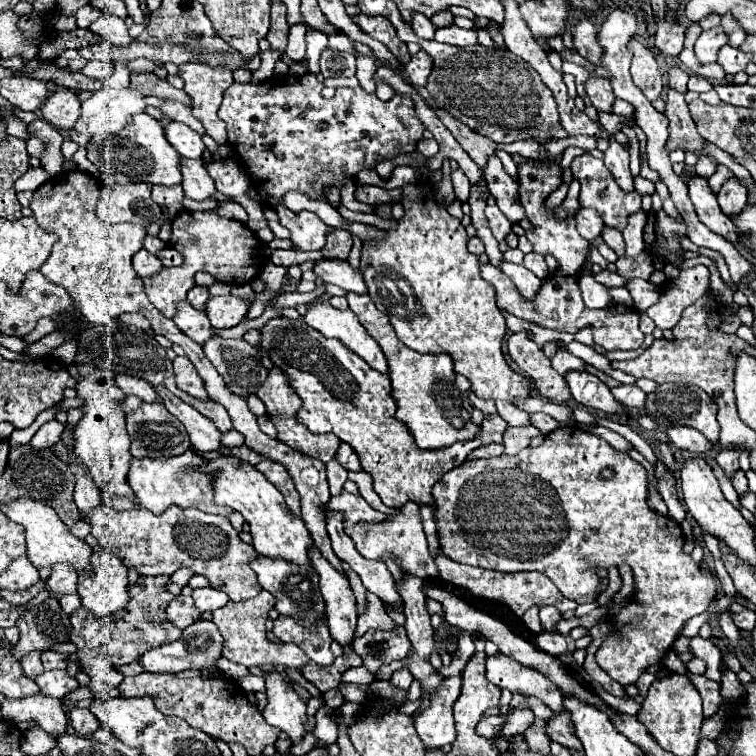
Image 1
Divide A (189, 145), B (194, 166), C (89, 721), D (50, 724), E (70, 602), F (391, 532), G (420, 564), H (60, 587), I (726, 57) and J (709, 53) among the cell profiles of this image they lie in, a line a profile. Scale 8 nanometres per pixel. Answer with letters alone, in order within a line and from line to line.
A
B
C
D
E
F G
H
I
J

